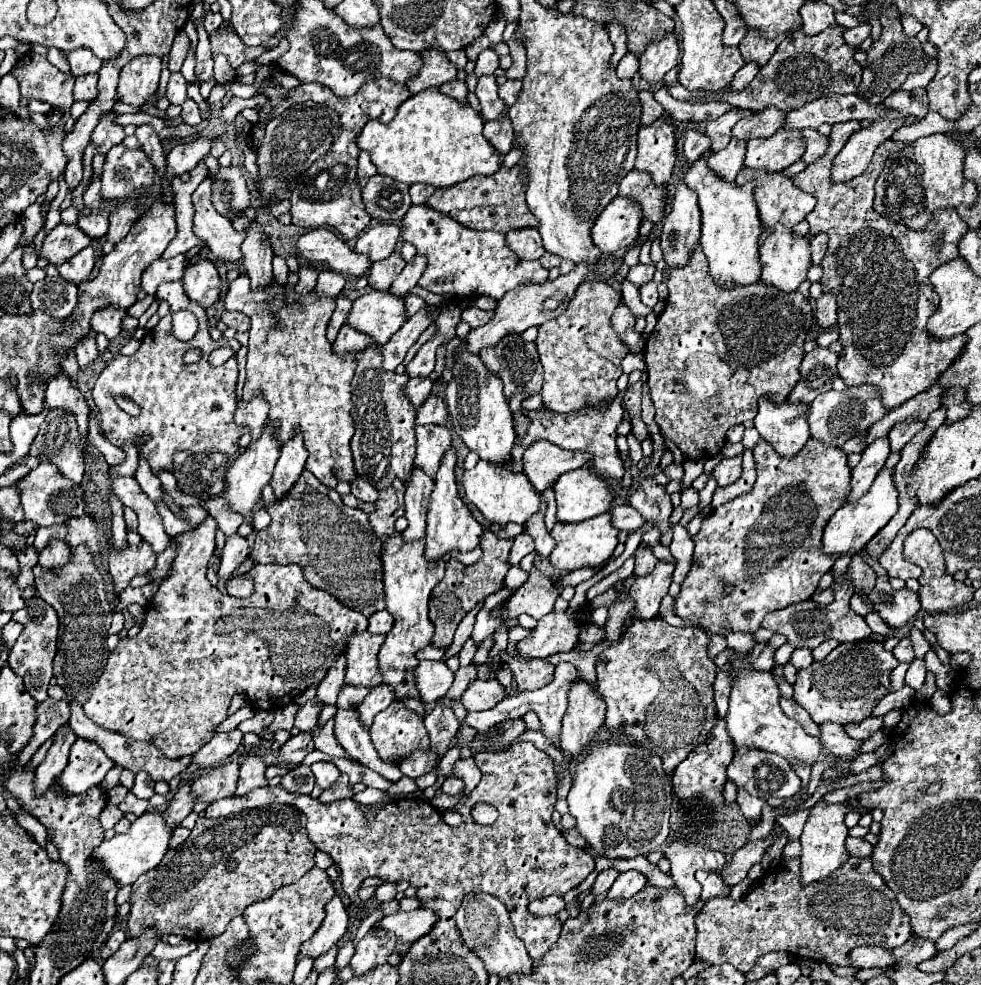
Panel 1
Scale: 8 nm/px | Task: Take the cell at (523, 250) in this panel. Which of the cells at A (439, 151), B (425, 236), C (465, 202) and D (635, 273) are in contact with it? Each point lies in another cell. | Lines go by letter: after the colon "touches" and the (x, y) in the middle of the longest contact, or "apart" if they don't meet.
A: apart
B: touches (515, 252)
C: touches (520, 228)
D: apart

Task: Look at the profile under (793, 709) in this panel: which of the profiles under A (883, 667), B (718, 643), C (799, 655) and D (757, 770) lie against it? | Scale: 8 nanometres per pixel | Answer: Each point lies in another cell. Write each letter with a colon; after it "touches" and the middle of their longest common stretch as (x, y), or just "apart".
A: touches (807, 711)
B: apart
C: apart
D: apart

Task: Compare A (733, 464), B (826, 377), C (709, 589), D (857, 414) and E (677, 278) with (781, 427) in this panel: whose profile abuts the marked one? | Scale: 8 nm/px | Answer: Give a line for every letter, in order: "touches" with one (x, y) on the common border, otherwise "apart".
A: apart
B: touches (796, 403)
C: touches (779, 454)
D: touches (807, 422)
E: touches (768, 400)

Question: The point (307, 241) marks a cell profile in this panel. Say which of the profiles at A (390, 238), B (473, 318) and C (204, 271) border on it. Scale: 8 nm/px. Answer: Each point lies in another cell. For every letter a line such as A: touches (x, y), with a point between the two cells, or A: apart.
A: touches (363, 255)
B: apart
C: apart

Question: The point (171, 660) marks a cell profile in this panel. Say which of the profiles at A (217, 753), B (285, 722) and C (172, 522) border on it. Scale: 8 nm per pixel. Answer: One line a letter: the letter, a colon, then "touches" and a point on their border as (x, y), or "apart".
A: touches (203, 743)
B: touches (284, 705)
C: touches (183, 532)

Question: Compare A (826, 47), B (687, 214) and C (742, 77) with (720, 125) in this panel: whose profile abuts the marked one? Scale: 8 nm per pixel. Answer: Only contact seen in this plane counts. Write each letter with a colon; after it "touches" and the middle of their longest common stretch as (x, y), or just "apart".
A: touches (744, 109)
B: apart
C: apart

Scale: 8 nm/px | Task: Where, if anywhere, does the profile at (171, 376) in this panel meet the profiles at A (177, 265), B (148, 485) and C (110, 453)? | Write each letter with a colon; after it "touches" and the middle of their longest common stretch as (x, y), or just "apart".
A: touches (165, 282)
B: touches (149, 465)
C: touches (103, 434)

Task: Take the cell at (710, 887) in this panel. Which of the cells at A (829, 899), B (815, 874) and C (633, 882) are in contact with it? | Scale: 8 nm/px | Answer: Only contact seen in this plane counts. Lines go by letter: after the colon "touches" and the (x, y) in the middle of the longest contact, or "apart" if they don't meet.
A: touches (716, 898)
B: apart
C: apart

